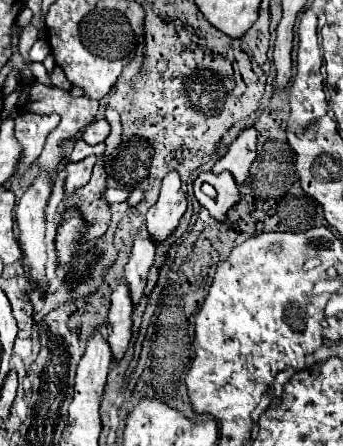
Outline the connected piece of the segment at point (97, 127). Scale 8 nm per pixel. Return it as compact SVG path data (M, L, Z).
M97 120L93 124L89 124L89 128L81 134L81 138L89 144L99 144L99 142L105 142L105 138L109 136L111 128L109 128L109 122L107 120Z

